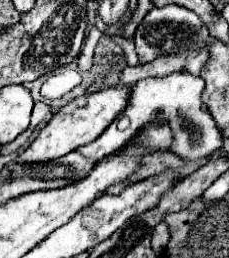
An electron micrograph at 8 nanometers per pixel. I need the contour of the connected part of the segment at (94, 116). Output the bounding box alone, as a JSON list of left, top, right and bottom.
[17,87,129,163]

